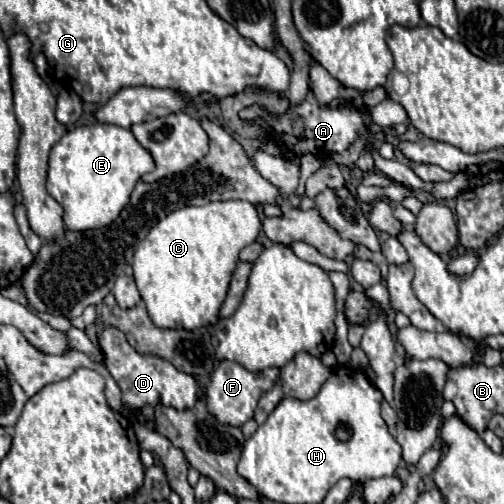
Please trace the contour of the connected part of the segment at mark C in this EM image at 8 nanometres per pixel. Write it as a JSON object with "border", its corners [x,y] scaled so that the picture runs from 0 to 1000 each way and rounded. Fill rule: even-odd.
{"border":[[[476,397],[417,401],[409,409],[365,409],[357,417],[337,421],[325,437],[317,437],[274,484],[262,516],[266,556],[302,639],[313,651],[361,651],[361,655],[393,655],[397,647],[429,643],[433,615],[444,599],[456,563],[456,548],[468,524],[476,520],[472,504],[480,492],[508,480],[516,456],[520,444],[508,413],[496,401]]]}

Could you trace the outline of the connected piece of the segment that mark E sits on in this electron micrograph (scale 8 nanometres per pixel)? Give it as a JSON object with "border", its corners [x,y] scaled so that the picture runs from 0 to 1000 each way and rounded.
{"border":[[[171,246],[155,250],[139,262],[131,262],[115,286],[103,290],[99,317],[95,317],[95,357],[91,373],[107,397],[127,413],[127,440],[131,452],[143,460],[167,460],[167,456],[190,456],[202,448],[214,448],[222,437],[234,433],[242,413],[258,397],[258,381],[270,369],[270,361],[282,353],[282,345],[302,341],[306,317],[294,298],[286,298],[274,278],[262,270],[258,258],[222,250],[222,246]]]}

